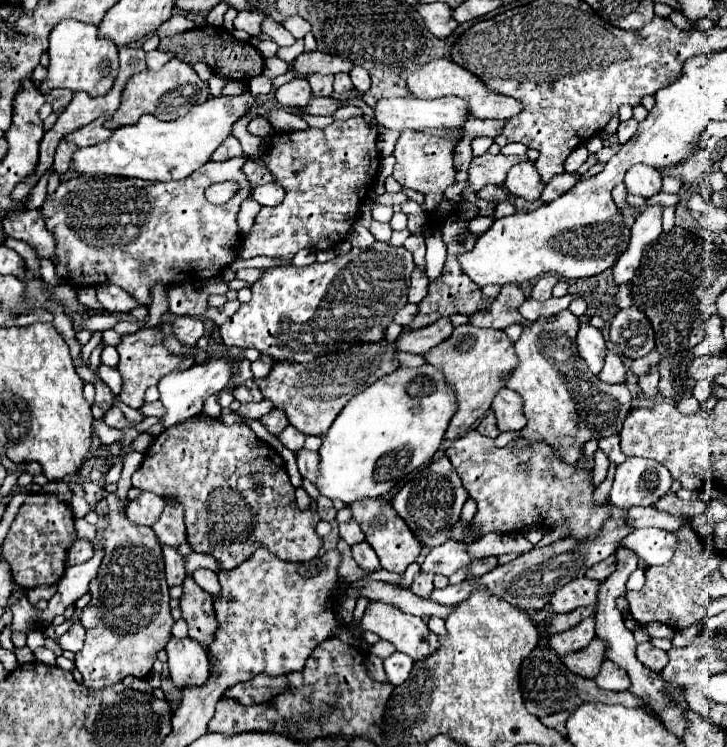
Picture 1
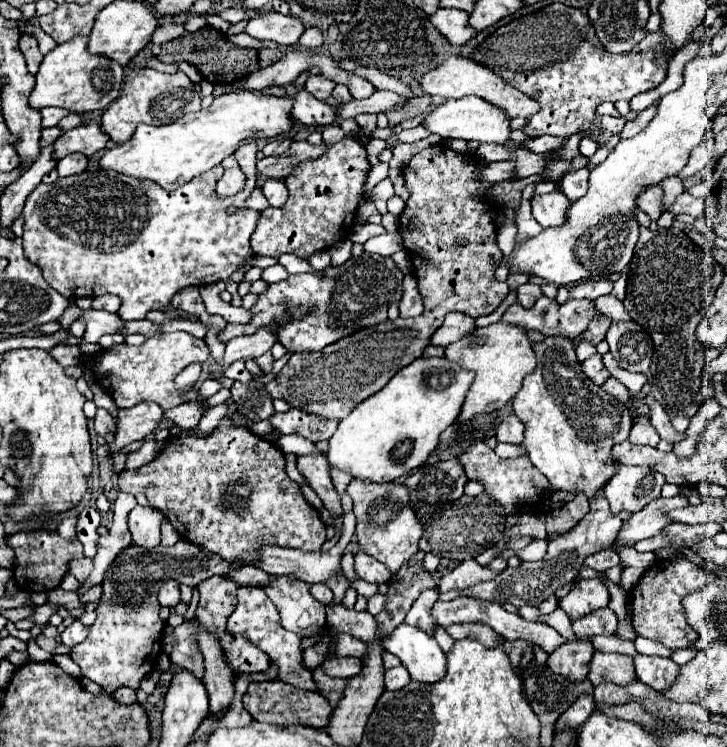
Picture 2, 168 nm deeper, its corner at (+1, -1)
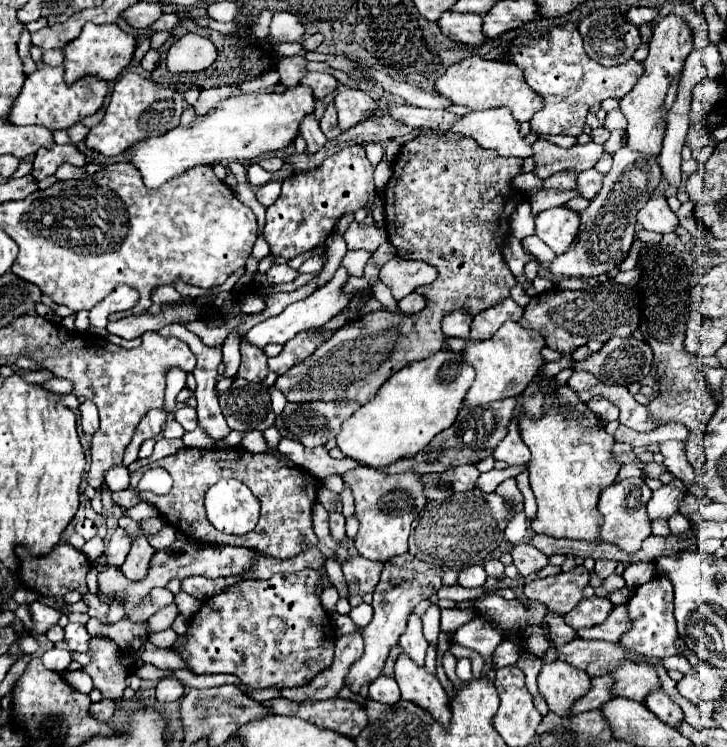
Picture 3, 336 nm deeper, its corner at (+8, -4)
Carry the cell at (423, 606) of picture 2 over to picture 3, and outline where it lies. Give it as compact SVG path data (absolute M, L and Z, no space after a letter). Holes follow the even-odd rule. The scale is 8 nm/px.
M411 614L409 616L409 624L407 624L407 630L401 634L399 638L399 644L401 648L405 650L405 654L419 666L425 664L425 652L427 652L427 640L423 638L423 632L421 632L421 618Z

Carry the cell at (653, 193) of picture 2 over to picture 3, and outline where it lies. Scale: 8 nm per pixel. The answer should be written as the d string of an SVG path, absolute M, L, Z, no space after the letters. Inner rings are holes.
M655 198L649 200L645 204L645 208L639 212L637 222L651 232L661 232L661 234L669 234L677 228L677 216L675 212L671 212L671 208L667 206L665 198Z

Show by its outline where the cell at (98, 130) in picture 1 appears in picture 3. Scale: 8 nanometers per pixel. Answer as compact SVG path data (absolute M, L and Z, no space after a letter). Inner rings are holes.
M55 144L51 150L45 150L45 152L37 152L35 154L35 160L33 160L33 178L35 180L41 180L45 176L51 176L55 174L55 170L61 166L61 164L73 164L73 166L83 166L85 164L85 156L73 146L73 144L67 144L67 146L59 146Z

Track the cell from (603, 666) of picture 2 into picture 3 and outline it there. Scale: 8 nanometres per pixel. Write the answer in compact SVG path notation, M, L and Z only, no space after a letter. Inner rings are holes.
M625 662L617 672L613 672L613 678L617 680L613 686L615 696L625 696L635 702L645 702L645 698L661 688L659 676L653 670L653 666L645 664L631 664Z

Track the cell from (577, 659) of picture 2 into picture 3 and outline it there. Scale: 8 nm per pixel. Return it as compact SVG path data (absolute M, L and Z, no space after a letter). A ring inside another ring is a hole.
M561 660L543 664L543 670L539 674L539 692L545 696L549 710L559 716L569 718L571 706L579 700L579 696L583 698L589 688L589 676Z

